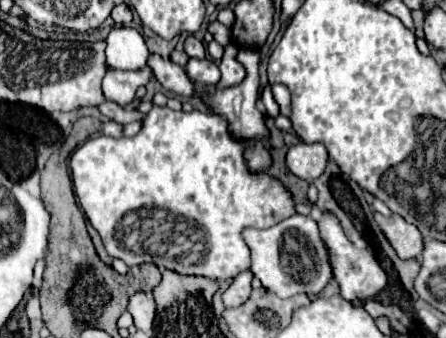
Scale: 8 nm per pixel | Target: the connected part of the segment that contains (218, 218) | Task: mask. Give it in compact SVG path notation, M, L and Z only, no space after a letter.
M154 105L152 111L142 121L144 127L134 137L112 139L106 135L98 135L96 139L88 139L70 155L68 165L72 171L74 193L78 203L92 223L92 227L100 233L102 243L110 257L122 259L128 267L142 265L144 259L136 259L136 253L122 253L118 249L118 241L114 241L114 225L122 219L130 209L142 209L142 205L154 205L154 209L170 209L170 213L178 213L182 217L190 217L190 221L198 221L202 229L206 229L206 243L210 245L210 261L200 265L200 275L216 281L232 281L238 273L250 269L250 253L248 245L242 239L242 229L266 229L282 219L296 213L294 199L290 189L268 171L250 171L244 159L244 151L254 147L254 139L240 139L230 131L228 121L222 115L206 113L206 111L172 111L168 107Z

